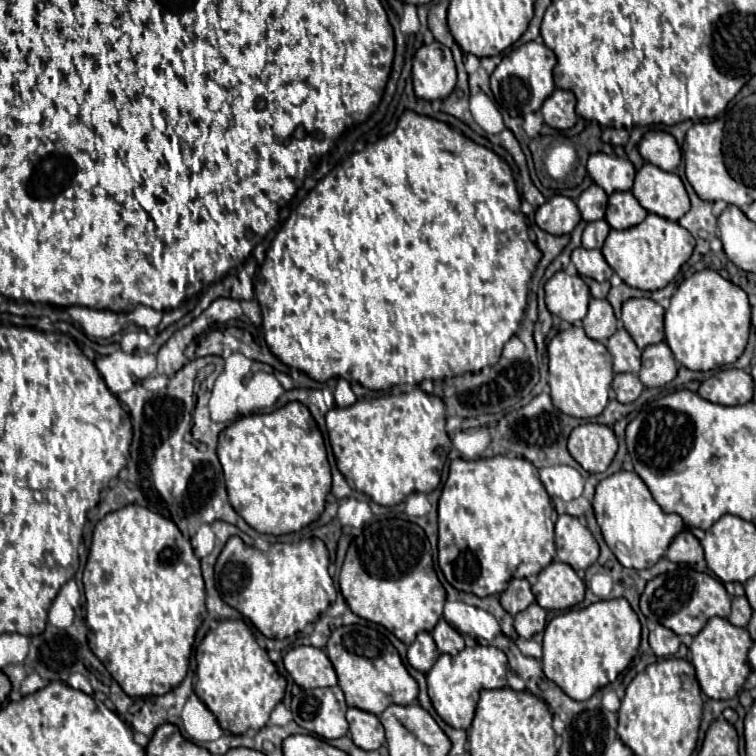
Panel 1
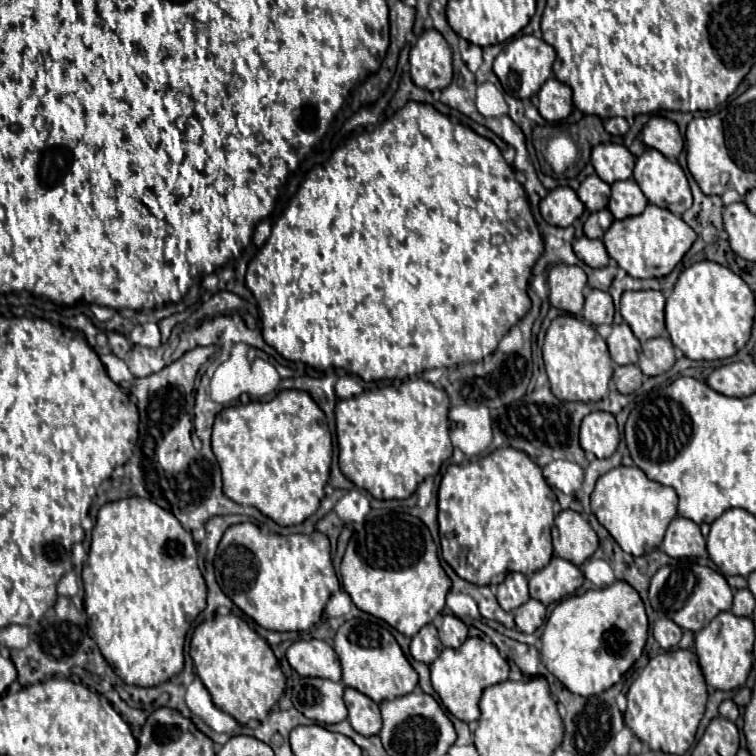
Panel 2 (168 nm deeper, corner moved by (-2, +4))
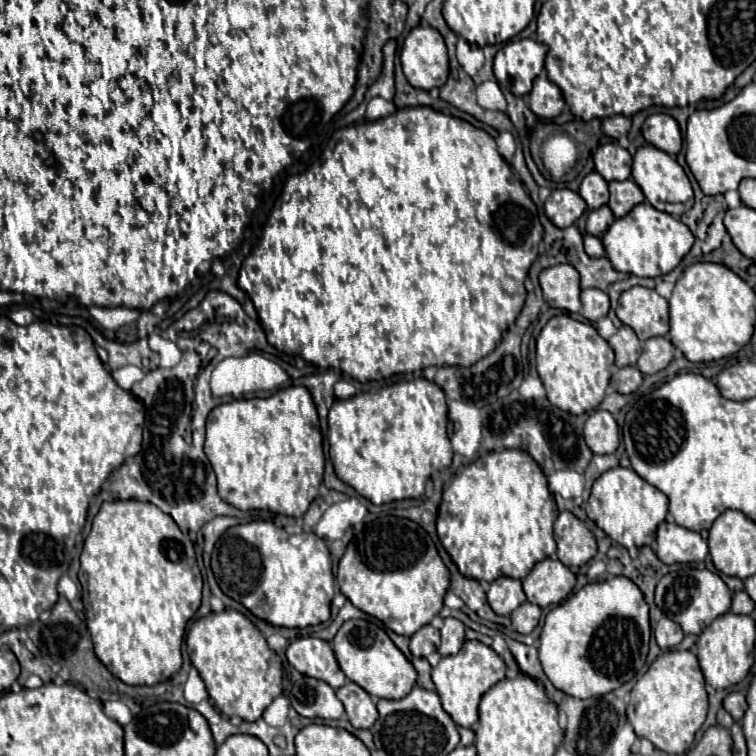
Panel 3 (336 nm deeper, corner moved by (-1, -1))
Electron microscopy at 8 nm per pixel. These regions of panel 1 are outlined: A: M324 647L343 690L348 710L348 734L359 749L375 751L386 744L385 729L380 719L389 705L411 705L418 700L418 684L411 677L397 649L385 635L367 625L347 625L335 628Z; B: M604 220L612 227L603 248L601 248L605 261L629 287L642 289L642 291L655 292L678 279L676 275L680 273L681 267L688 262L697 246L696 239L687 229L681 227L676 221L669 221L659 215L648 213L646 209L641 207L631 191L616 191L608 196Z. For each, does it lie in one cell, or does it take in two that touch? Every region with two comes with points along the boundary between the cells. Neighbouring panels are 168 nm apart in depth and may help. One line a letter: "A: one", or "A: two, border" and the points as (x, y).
A: two, border (348, 708), (354, 706), (372, 712), (377, 716)
B: two, border (648, 213), (640, 223), (634, 226), (624, 229), (612, 228)

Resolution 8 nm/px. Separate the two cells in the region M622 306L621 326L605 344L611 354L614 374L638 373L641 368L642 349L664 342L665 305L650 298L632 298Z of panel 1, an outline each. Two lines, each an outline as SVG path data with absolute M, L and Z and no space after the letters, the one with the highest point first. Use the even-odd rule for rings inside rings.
M632 298L622 306L620 325L639 349L664 342L665 305L650 298Z
M619 326L605 342L612 358L614 374L638 373L641 368L642 350L633 342L626 329Z

